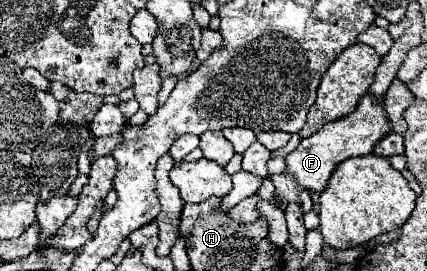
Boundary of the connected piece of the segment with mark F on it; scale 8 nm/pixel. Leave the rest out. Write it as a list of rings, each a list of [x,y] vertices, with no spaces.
[[[364,95],[360,99],[358,107],[354,109],[354,113],[350,113],[338,121],[330,121],[312,137],[302,139],[300,145],[290,155],[286,155],[286,171],[290,177],[294,177],[298,181],[298,185],[308,189],[310,193],[320,193],[320,191],[324,191],[324,187],[338,163],[342,163],[344,159],[350,159],[350,157],[372,153],[372,147],[390,129],[392,129],[392,125],[384,117],[382,103],[376,103],[370,95]]]

